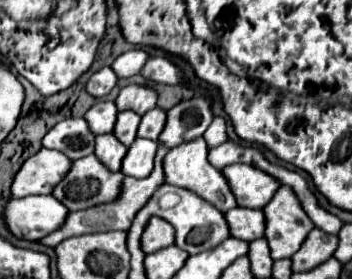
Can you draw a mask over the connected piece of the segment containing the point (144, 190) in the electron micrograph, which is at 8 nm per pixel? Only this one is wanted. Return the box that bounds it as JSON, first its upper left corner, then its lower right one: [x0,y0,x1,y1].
[41,142,169,248]

